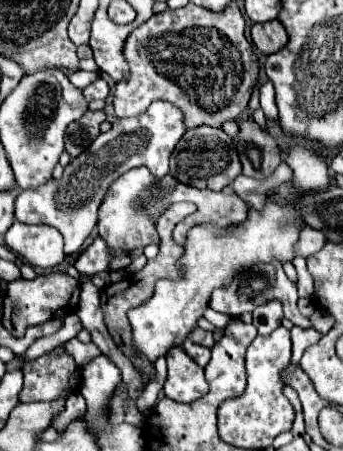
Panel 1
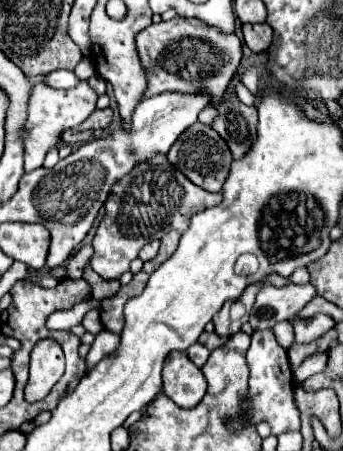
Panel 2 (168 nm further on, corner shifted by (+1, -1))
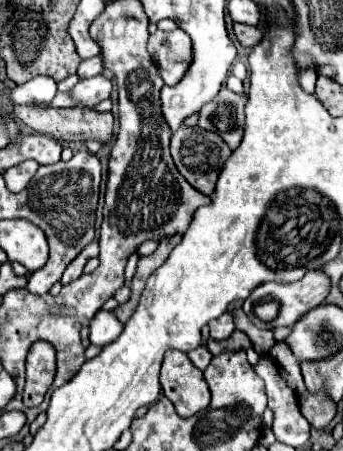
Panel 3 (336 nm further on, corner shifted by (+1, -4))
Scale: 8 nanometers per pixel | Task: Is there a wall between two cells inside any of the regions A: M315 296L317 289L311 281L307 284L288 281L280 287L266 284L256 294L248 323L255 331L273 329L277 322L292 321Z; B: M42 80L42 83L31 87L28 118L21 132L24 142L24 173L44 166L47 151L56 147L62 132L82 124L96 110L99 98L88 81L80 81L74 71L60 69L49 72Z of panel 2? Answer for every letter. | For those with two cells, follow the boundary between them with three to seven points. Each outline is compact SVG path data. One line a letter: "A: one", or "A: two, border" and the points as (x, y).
A: one
B: two, border (80, 82), (67, 88), (48, 87), (41, 83)

